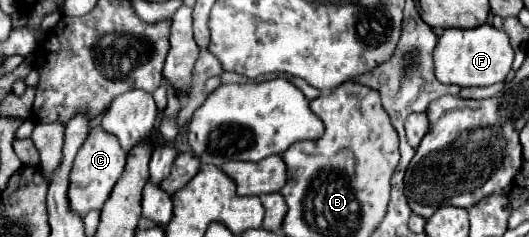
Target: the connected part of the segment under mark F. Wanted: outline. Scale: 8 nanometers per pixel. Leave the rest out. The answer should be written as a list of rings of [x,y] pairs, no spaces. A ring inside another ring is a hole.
[[[483,24],[471,30],[445,30],[433,52],[435,76],[443,84],[457,86],[491,86],[503,82],[513,64],[513,48],[503,30]]]

